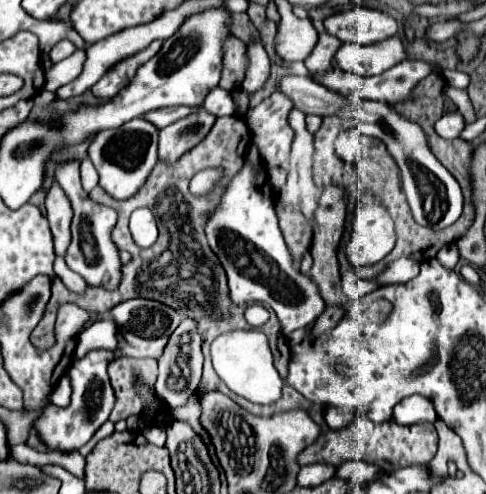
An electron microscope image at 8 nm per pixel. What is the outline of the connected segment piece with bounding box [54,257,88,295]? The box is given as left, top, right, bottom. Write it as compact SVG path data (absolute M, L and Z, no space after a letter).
M56 257L56 261L54 261L54 271L56 271L56 277L60 277L62 279L62 283L70 289L70 291L76 291L78 295L82 295L84 291L86 291L86 281L78 275L78 273L74 273L72 269L68 269L68 265L64 263L64 259L58 259Z

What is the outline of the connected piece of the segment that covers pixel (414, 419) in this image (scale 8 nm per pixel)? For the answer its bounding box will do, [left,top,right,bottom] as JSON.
[394,395,436,425]

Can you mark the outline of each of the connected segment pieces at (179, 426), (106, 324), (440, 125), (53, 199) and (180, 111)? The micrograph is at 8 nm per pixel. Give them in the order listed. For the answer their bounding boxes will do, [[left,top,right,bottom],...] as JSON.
[[166,421,204,477],[75,319,118,359],[434,111,464,139],[46,183,72,257],[144,105,198,129]]

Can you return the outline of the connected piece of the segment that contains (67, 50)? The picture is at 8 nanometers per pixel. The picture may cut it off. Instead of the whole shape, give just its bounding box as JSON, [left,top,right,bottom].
[50,39,76,63]

